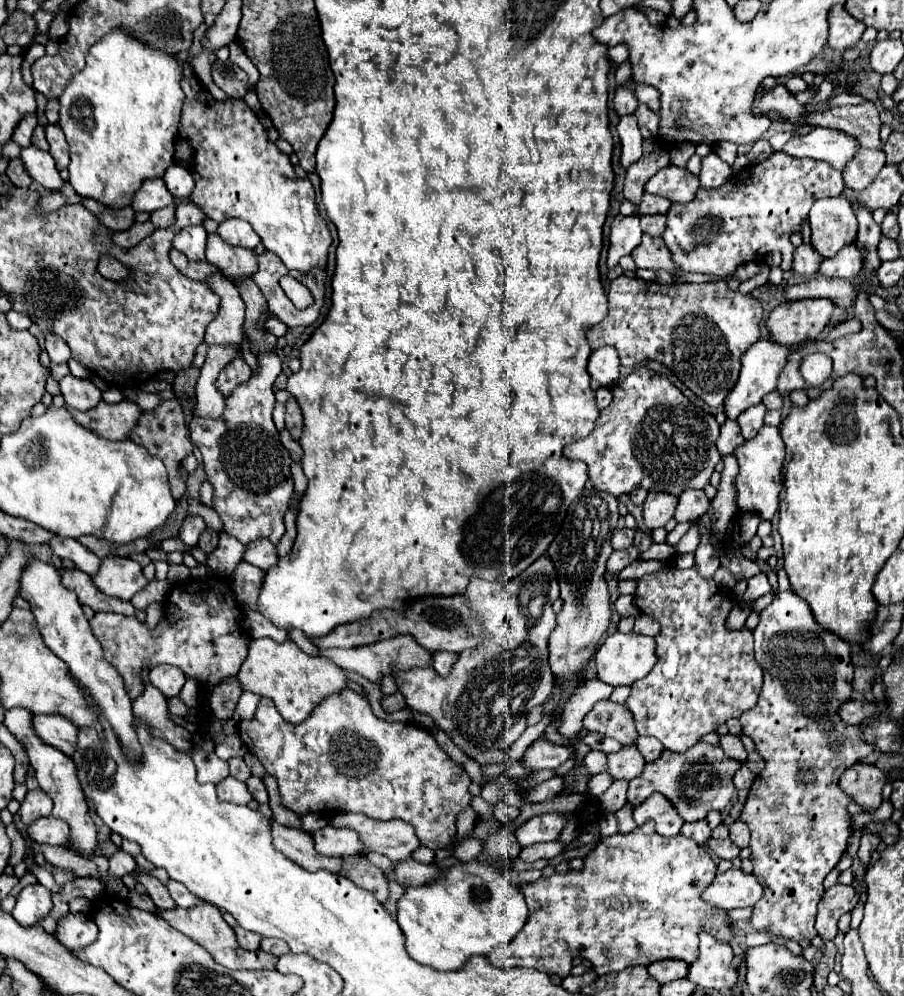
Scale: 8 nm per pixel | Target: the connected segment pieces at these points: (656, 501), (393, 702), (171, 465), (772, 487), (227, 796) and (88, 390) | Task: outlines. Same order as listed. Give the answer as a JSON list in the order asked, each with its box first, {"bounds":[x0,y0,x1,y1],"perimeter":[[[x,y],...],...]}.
[{"bounds":[642,491,678,531],"perimeter":[[[650,491],[644,505],[642,505],[642,519],[644,519],[644,527],[648,531],[654,531],[658,527],[664,527],[676,509],[678,497],[672,497],[670,493],[658,493],[658,491]]]},{"bounds":[380,691,406,713],"perimeter":[[[396,691],[394,695],[384,695],[380,703],[382,703],[382,709],[388,711],[388,713],[392,713],[392,711],[400,711],[400,709],[406,707],[406,705],[404,705],[404,697],[402,697],[400,691]]]},{"bounds":[130,401,192,501],"perimeter":[[[164,401],[158,409],[154,411],[144,411],[142,417],[140,417],[140,423],[136,425],[136,429],[130,431],[130,441],[138,443],[138,445],[144,445],[148,449],[148,453],[160,457],[170,473],[170,487],[172,487],[172,497],[176,501],[180,501],[186,493],[186,485],[184,481],[178,477],[176,469],[180,465],[180,461],[184,457],[188,457],[192,453],[192,441],[190,441],[190,435],[188,435],[188,423],[184,419],[184,413],[182,413],[182,407],[178,401]]]},{"bounds":[734,425,784,519],"perimeter":[[[764,425],[758,437],[744,441],[734,451],[740,463],[740,475],[736,477],[738,489],[738,511],[756,511],[762,519],[772,519],[778,509],[778,495],[782,491],[782,461],[784,461],[784,443],[778,427]]]},{"bounds":[216,777,252,805],"perimeter":[[[226,777],[224,781],[220,781],[216,785],[218,789],[218,799],[220,801],[228,801],[228,803],[238,803],[238,805],[246,805],[248,801],[252,801],[252,795],[246,789],[246,783],[234,779],[234,777]]]},{"bounds":[60,375,102,411],"perimeter":[[[68,375],[60,381],[60,389],[66,399],[66,405],[78,411],[88,411],[102,401],[100,389],[88,379],[78,379],[74,375]]]}]

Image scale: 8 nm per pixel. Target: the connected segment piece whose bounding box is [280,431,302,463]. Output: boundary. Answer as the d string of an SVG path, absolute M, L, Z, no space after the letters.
M288 431L280 433L280 441L282 441L282 445L290 451L292 461L294 461L294 463L300 463L300 461L302 461L302 447L300 447L292 437L290 437L290 433L288 433Z

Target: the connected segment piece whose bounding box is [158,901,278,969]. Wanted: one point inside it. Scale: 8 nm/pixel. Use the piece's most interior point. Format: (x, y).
(204, 923)

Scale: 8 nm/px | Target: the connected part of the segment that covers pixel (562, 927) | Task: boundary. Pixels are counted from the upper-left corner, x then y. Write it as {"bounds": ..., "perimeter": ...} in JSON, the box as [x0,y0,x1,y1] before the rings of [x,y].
{"bounds":[488,821,732,977],"perimeter":[[[646,821],[644,825],[636,827],[632,833],[616,833],[616,835],[610,835],[606,839],[602,839],[596,849],[584,857],[584,867],[582,871],[566,871],[566,873],[554,873],[550,877],[540,877],[538,881],[534,883],[522,883],[520,885],[520,891],[524,893],[526,897],[526,905],[530,909],[530,917],[526,921],[526,925],[520,929],[520,933],[510,941],[505,947],[496,948],[491,952],[488,959],[496,967],[502,969],[509,969],[512,967],[532,967],[532,969],[538,969],[546,975],[556,975],[556,977],[566,977],[570,973],[570,965],[572,965],[572,957],[582,957],[582,959],[588,959],[592,965],[594,965],[594,971],[598,975],[604,975],[604,973],[612,973],[612,971],[620,971],[620,969],[626,969],[630,965],[650,965],[658,959],[682,959],[686,963],[694,963],[696,957],[698,957],[698,933],[700,931],[706,931],[710,935],[714,935],[718,941],[730,941],[732,937],[732,931],[730,931],[730,925],[724,921],[724,915],[726,911],[722,909],[714,909],[712,905],[708,905],[706,901],[702,901],[702,891],[704,887],[710,885],[710,881],[714,879],[716,875],[716,863],[712,861],[710,853],[702,847],[702,845],[696,845],[696,841],[684,837],[684,835],[674,835],[674,837],[662,837],[656,833],[652,821]]]}

